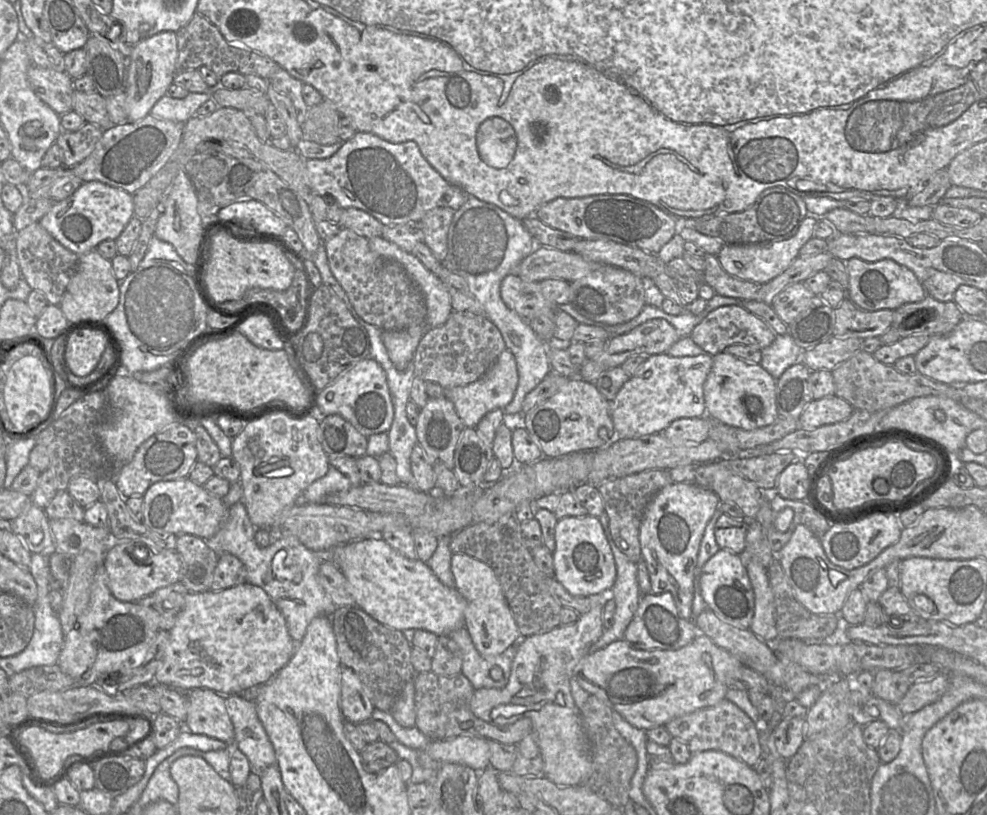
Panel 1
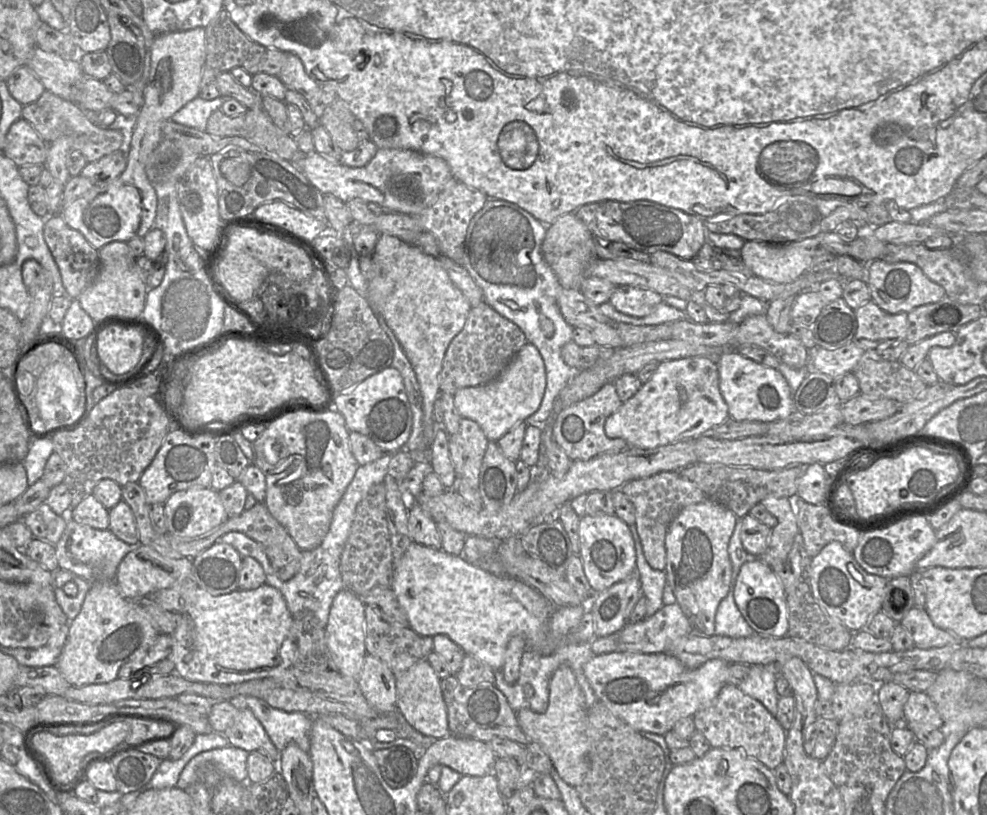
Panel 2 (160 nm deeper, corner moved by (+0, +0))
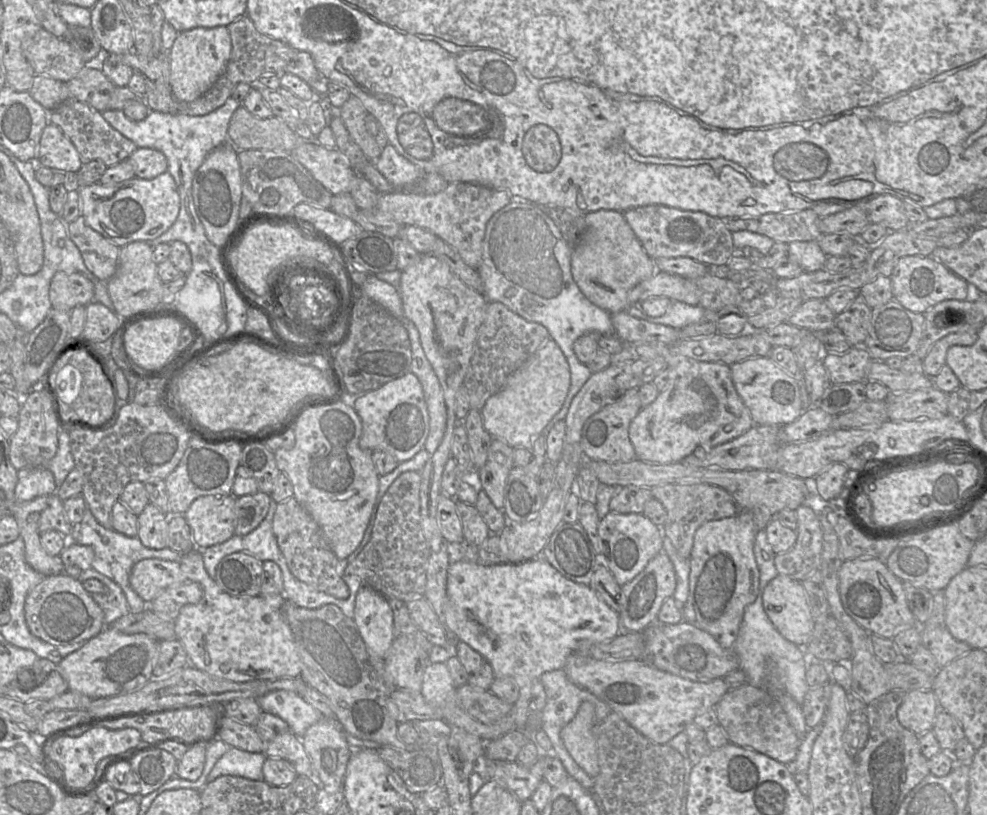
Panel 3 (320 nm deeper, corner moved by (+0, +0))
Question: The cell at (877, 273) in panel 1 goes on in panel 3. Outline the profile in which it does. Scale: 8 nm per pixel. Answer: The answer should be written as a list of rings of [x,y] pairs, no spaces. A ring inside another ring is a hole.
[[[905,256],[894,267],[890,276],[893,299],[906,309],[923,314],[930,307],[945,300],[966,300],[968,283],[933,257]]]

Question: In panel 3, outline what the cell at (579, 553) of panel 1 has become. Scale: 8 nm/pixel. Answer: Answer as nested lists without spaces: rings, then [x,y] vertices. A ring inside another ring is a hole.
[[[610,512],[598,524],[598,536],[592,536],[597,565],[604,565],[623,586],[644,570],[649,561],[663,552],[663,530],[642,513]]]

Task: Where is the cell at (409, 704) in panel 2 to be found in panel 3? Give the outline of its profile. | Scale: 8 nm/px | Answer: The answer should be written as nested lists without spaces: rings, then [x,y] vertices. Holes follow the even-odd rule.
[[[461,559],[458,561],[451,562],[447,568],[446,594],[447,600],[442,612],[441,619],[447,631],[453,638],[468,644],[471,648],[479,652],[490,663],[496,677],[507,677],[513,679],[520,689],[519,699],[514,704],[511,711],[504,718],[500,719],[499,721],[493,724],[481,723],[470,717],[468,714],[466,714],[463,711],[463,709],[458,705],[458,700],[456,698],[455,693],[456,686],[445,663],[430,663],[426,667],[423,676],[421,693],[429,703],[442,710],[443,720],[446,721],[452,728],[462,729],[465,732],[475,735],[486,742],[503,736],[509,732],[521,731],[525,728],[525,724],[527,722],[530,712],[529,704],[531,701],[531,690],[533,681],[538,680],[539,677],[545,672],[564,669],[568,658],[575,653],[576,644],[583,640],[592,640],[595,642],[609,641],[610,639],[614,638],[615,636],[621,633],[620,617],[618,611],[612,609],[608,604],[606,604],[599,597],[597,592],[593,590],[589,585],[580,584],[572,580],[569,580],[545,560],[532,559],[518,564],[504,563],[491,565],[483,564],[480,562],[474,562],[468,559]]]

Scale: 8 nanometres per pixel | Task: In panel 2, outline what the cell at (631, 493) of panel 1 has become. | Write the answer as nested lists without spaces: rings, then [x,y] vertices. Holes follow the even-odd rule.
[[[676,471],[660,472],[653,476],[632,480],[619,489],[635,507],[635,524],[631,527],[643,546],[643,553],[648,564],[657,570],[666,566],[665,537],[668,528],[676,516],[687,506],[709,499],[693,482],[685,479]]]

